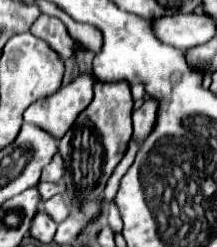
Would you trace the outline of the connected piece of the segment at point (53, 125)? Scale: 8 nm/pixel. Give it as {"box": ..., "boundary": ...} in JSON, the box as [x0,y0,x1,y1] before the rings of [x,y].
{"box":[23,72,95,140],"boundary":[[[91,72],[79,74],[77,78],[73,78],[73,82],[61,86],[55,94],[33,102],[25,110],[23,120],[51,132],[57,140],[61,140],[73,126],[77,116],[87,108],[87,104],[91,104],[93,84],[95,78]]]}

